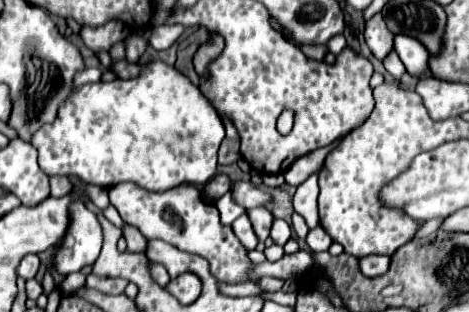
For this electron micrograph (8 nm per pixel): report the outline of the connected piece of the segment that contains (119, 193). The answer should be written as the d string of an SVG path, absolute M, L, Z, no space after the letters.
M119 183L109 189L109 201L119 211L121 219L133 227L137 227L145 239L161 239L181 251L201 255L209 261L209 271L223 283L259 283L261 277L279 277L291 279L305 273L313 259L307 251L297 251L293 255L283 255L279 261L271 263L251 263L247 257L247 249L239 243L233 229L219 221L219 211L213 201L207 201L203 193L193 185L175 187L163 193L143 191L135 187L135 183Z

